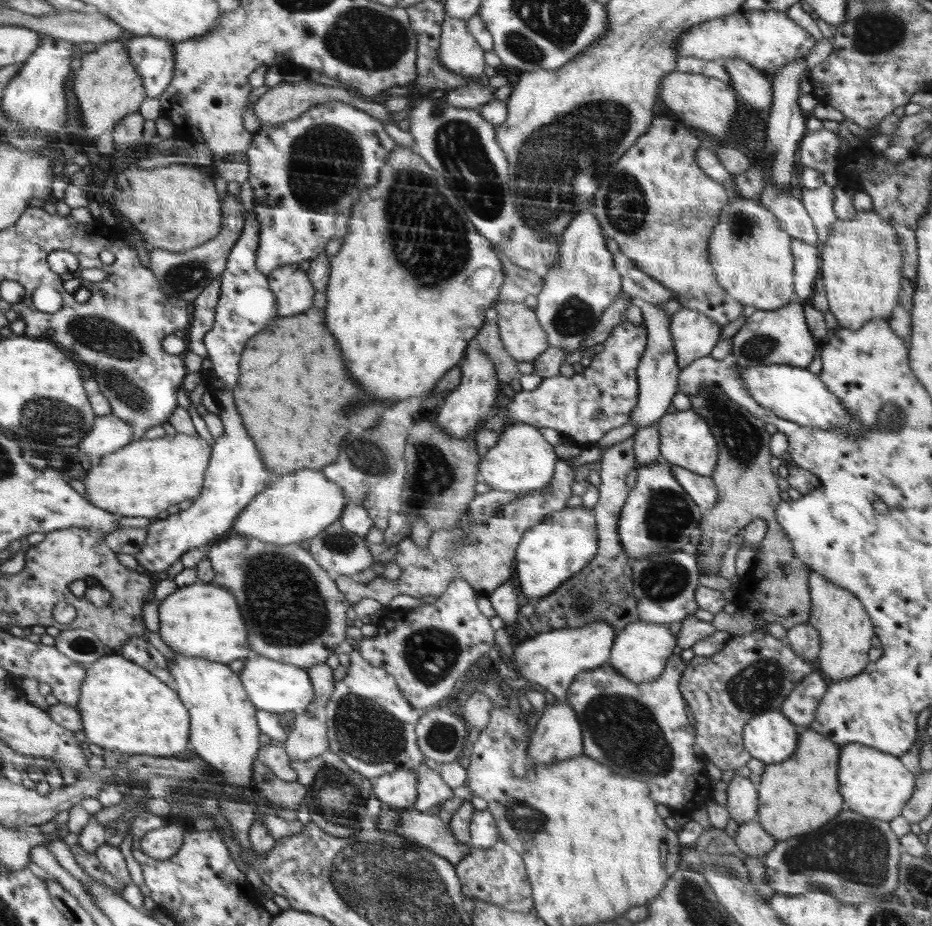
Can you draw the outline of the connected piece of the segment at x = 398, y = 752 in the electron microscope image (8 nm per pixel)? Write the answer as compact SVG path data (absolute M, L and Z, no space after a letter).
M360 646L358 650L349 649L349 655L348 673L335 682L325 707L329 750L338 754L354 772L371 781L398 769L414 769L420 776L417 802L412 806L414 810L428 811L430 806L452 798L454 794L444 778L437 770L433 771L424 764L423 752L416 744L416 722L419 722L420 714L400 696L394 677L366 661L360 653Z

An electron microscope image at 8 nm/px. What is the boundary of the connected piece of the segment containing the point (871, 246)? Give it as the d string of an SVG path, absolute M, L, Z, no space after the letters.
M858 211L852 220L838 220L831 231L820 254L820 276L824 281L829 311L838 321L839 327L858 329L872 319L888 319L898 304L900 282L902 281L903 258L896 231L881 214Z

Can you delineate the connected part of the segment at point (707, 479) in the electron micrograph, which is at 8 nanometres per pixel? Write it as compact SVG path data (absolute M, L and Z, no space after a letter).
M673 465L672 471L682 488L689 493L701 510L705 511L716 506L719 493L712 477L690 472L690 469L678 465Z

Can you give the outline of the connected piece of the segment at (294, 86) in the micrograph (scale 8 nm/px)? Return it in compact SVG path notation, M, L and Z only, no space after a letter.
M303 80L300 83L287 83L286 81L283 81L279 85L266 91L266 93L261 95L254 104L254 114L256 114L258 122L260 123L258 131L260 131L263 126L278 126L279 124L284 124L285 122L297 119L300 115L304 115L309 108L317 107L328 101L340 101L341 103L354 106L354 108L359 108L365 113L369 113L370 116L375 116L380 120L394 122L390 119L391 111L386 108L384 102L367 102L362 96L359 96L349 88L344 89L328 86L310 80Z

